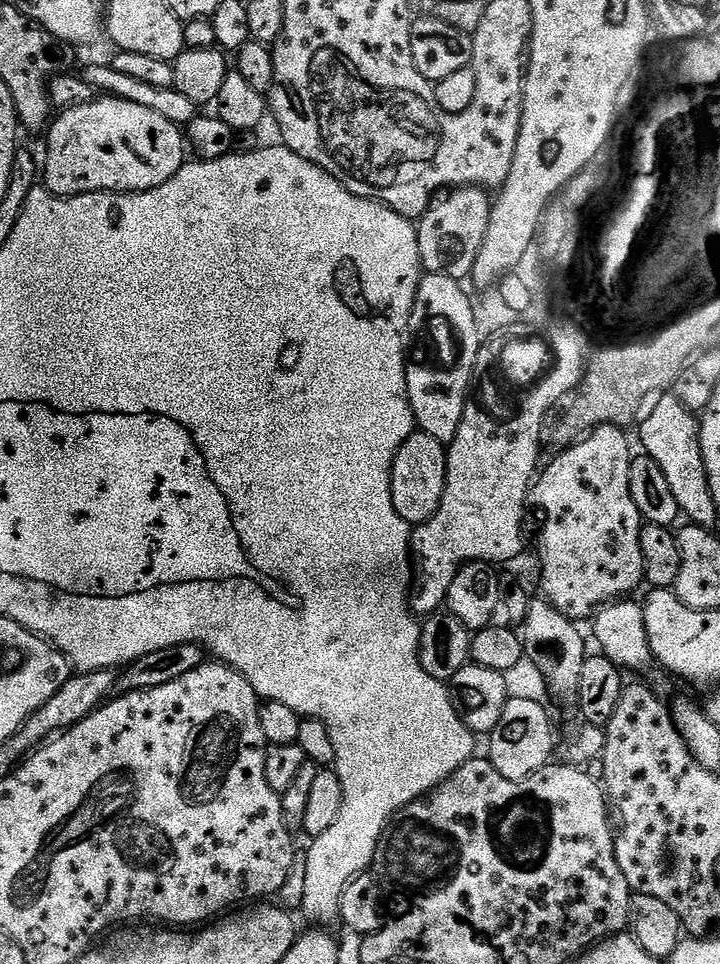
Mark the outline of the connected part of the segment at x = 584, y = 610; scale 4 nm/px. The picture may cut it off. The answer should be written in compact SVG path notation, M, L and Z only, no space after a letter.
M599 424L583 438L565 447L561 456L554 457L549 464L547 461L530 489L531 507L544 511L544 529L540 532L543 599L550 601L554 610L577 622L587 621L605 604L631 597L632 591L645 583L640 542L642 517L630 494L630 466L634 451L628 445L628 436L624 432L627 431L615 424Z

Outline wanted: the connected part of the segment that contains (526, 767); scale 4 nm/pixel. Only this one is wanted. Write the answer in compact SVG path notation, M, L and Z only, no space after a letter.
M520 696L509 699L508 705L502 710L502 718L498 718L498 726L487 737L488 752L487 759L492 761L494 770L502 774L502 778L511 780L521 780L530 774L537 772L539 768L544 768L553 759L554 740L552 744L552 720L548 717L548 712L536 700L527 700L526 697Z

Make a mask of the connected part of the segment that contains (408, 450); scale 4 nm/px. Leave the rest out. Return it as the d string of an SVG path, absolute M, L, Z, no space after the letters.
M419 430L406 438L392 463L392 497L394 510L398 510L398 514L407 524L424 524L436 513L442 502L447 469L448 454L445 445Z

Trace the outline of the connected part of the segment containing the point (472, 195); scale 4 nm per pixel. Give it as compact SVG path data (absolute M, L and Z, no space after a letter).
M465 186L453 188L443 198L437 199L432 207L420 217L416 229L416 241L420 251L420 262L425 273L434 276L453 276L455 280L464 282L472 275L472 267L478 258L478 250L482 250L482 238L486 238L486 226L490 222L493 201L488 200L489 193L483 188Z

